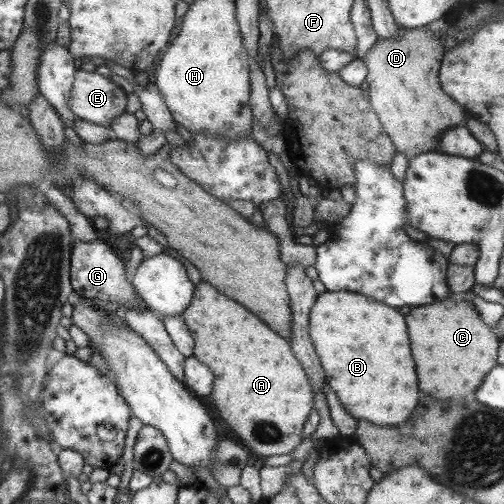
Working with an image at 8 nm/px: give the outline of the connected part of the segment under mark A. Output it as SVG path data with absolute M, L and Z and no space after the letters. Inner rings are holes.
M207 282L194 285L191 300L183 308L181 317L194 340L192 356L213 373L209 400L217 410L219 418L245 443L245 448L255 455L267 458L290 454L305 438L302 436L302 428L314 409L314 392L311 392L301 364L291 354L290 341L277 336L260 318L238 302L219 293L217 288Z

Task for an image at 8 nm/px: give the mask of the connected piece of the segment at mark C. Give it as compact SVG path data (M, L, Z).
M452 295L433 306L411 308L407 314L407 332L411 354L415 360L419 390L437 400L472 398L475 388L493 366L499 340L496 334L479 318L471 300Z

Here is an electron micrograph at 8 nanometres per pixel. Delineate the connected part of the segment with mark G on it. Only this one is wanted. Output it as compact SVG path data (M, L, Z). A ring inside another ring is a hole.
M101 239L87 242L73 240L73 243L71 243L70 264L69 280L73 294L85 296L85 298L107 300L107 302L124 303L125 307L129 305L129 301L131 301L131 305L145 305L138 298L129 276L125 273L119 254L108 242ZM133 301L137 301L137 304L133 304Z

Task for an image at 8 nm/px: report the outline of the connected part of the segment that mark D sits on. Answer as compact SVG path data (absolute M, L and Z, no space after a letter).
M397 25L397 38L377 38L365 57L369 104L374 110L383 132L393 143L396 152L407 160L425 152L435 152L437 138L461 124L466 110L445 94L437 78L443 59L443 39L428 33L426 28L403 28Z

